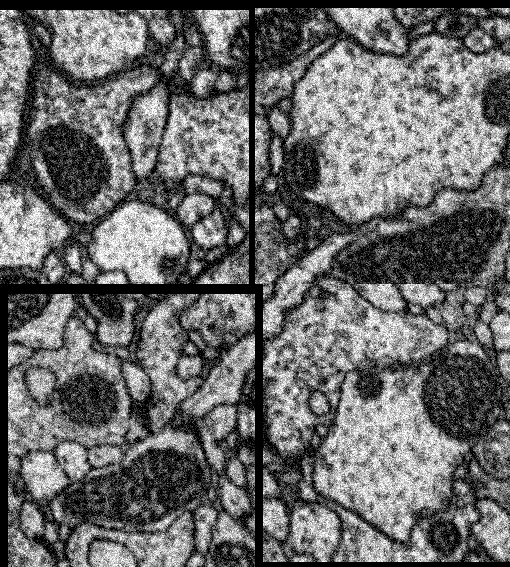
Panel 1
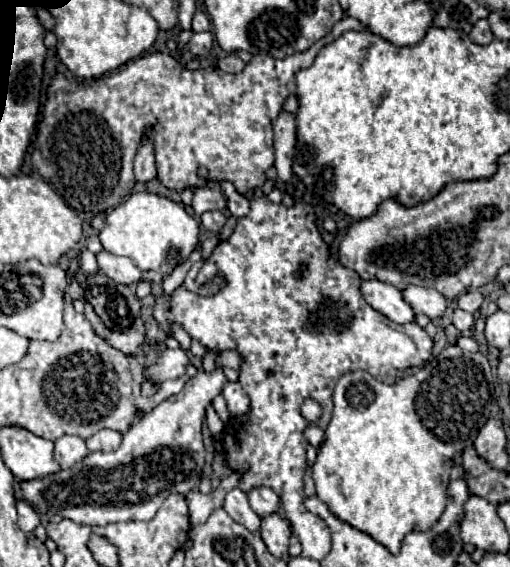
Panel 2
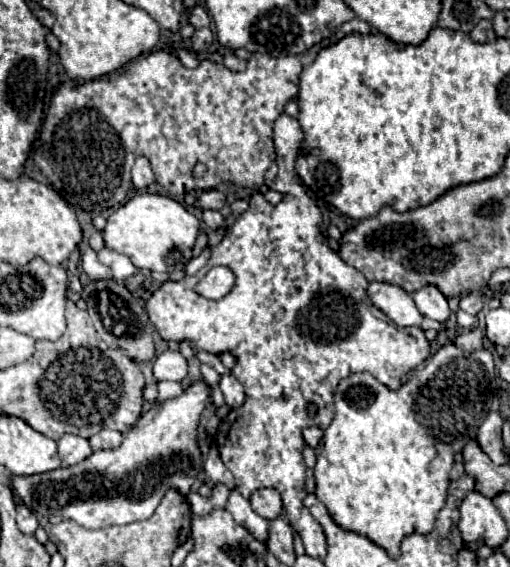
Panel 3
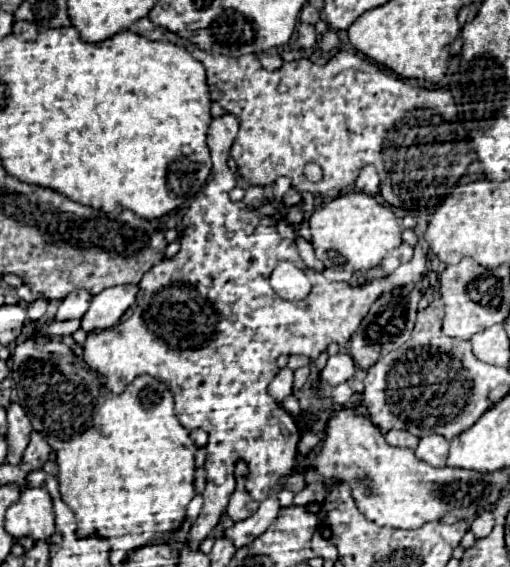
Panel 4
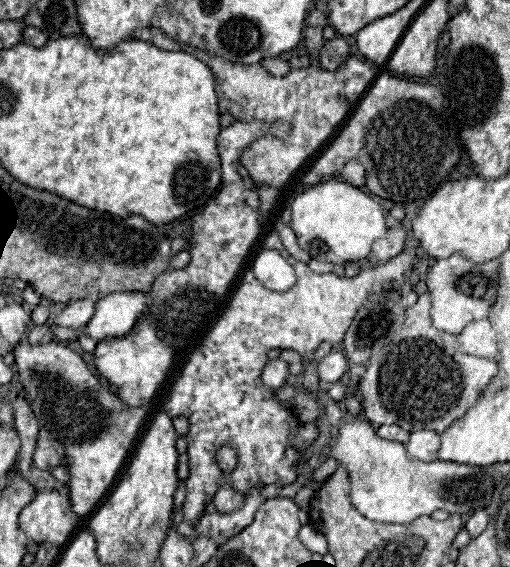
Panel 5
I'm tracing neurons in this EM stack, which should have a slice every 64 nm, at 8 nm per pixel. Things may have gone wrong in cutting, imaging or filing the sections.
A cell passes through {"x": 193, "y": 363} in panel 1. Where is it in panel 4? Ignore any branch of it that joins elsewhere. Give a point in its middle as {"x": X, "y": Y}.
{"x": 340, "y": 367}

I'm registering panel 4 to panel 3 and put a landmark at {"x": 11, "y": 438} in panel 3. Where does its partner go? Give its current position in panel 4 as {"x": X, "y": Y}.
{"x": 498, "y": 438}

